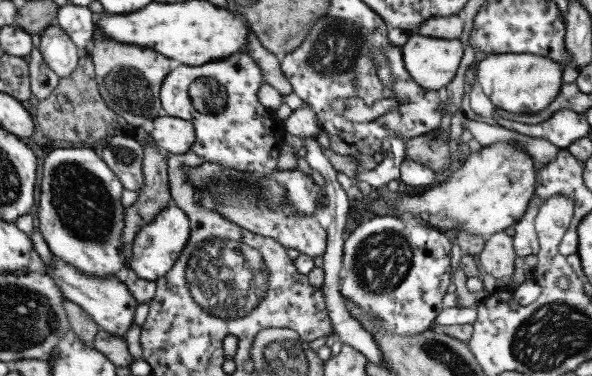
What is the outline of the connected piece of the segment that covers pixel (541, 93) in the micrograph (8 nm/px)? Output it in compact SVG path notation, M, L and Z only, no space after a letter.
M491 54L481 56L475 70L477 85L491 104L507 112L536 113L549 106L562 85L562 68L545 56L518 54Z

